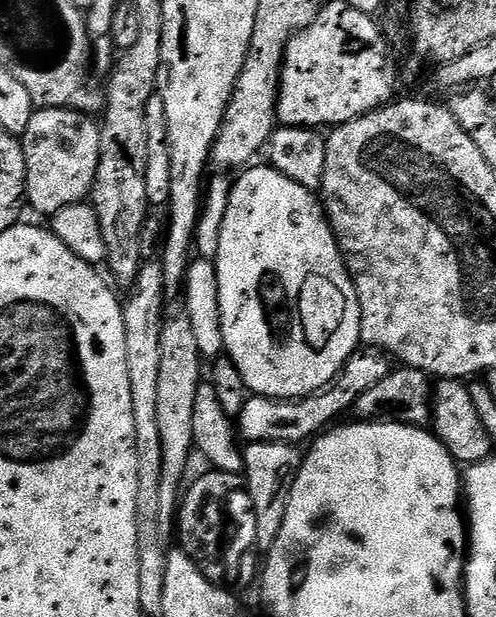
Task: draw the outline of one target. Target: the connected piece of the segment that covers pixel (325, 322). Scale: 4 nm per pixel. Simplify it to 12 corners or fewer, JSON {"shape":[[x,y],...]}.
{"shape":[[233,181],[216,257],[225,355],[301,400],[362,344],[311,189]]}

